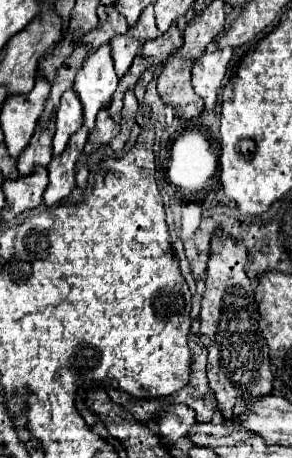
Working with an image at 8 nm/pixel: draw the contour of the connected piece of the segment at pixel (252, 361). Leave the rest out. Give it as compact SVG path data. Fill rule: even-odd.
M213 237L211 241L211 257L207 263L207 287L205 295L201 301L201 343L207 347L209 357L207 357L207 377L211 391L217 397L219 409L227 423L235 423L231 419L233 407L237 401L257 401L259 397L267 397L273 393L273 371L271 371L271 361L269 361L269 349L267 343L263 341L263 333L259 331L259 309L255 301L255 283L247 277L245 273L245 263L247 263L247 249L243 243L237 243L233 239L221 239Z

